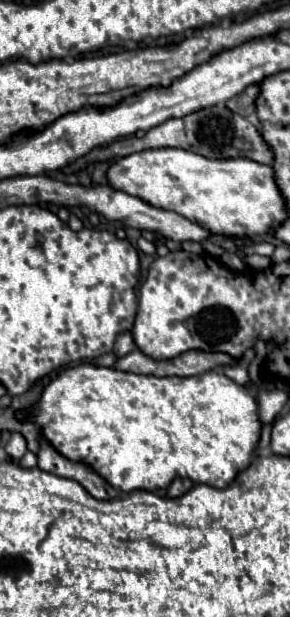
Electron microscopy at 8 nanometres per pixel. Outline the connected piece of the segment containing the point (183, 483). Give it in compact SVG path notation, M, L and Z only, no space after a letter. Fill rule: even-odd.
M176 478L176 480L168 486L166 492L168 492L170 498L176 498L176 496L182 496L184 492L188 492L192 486L194 486L192 480L188 480L188 478Z

